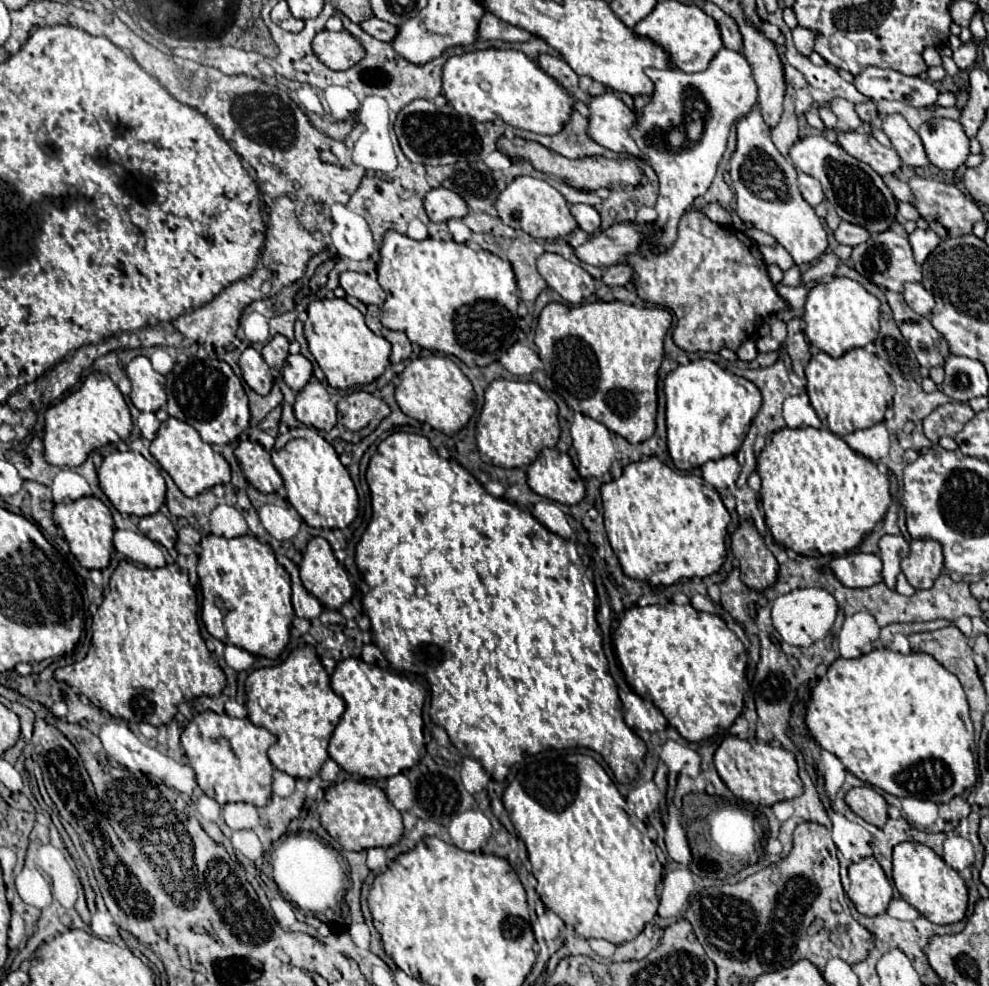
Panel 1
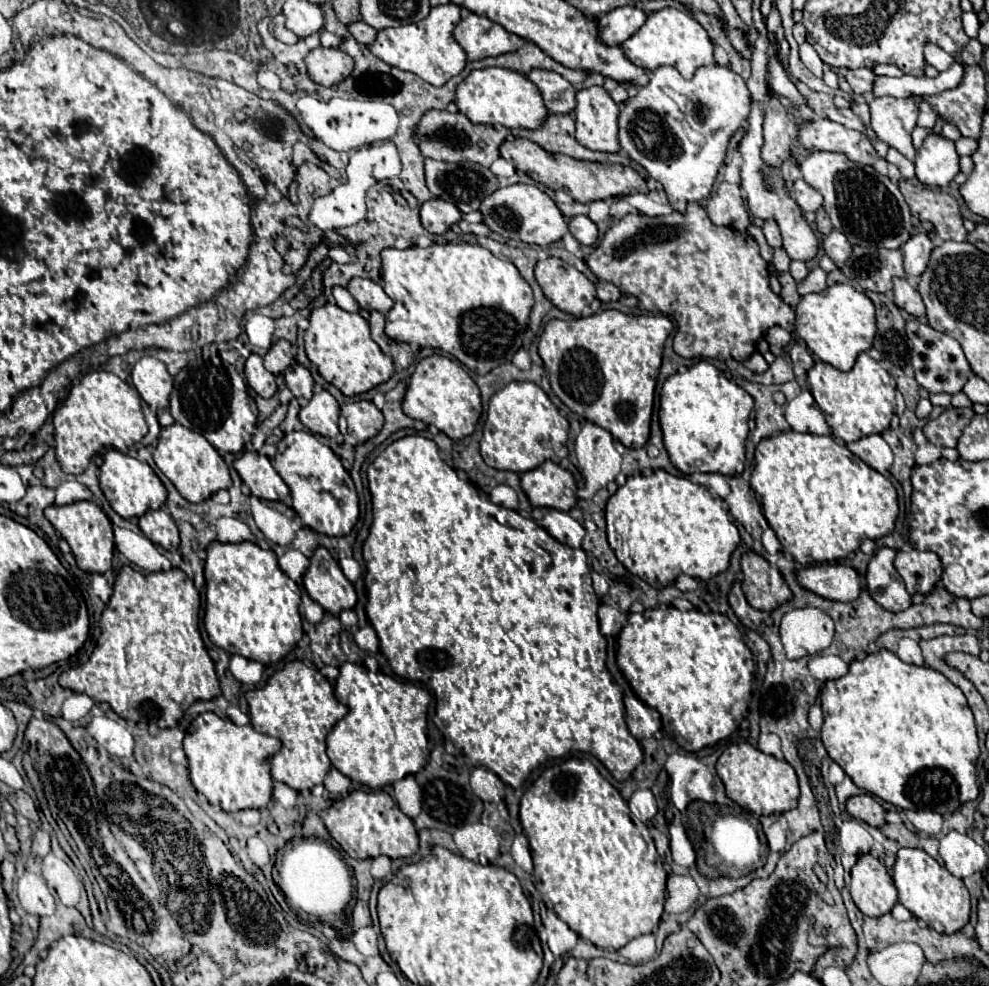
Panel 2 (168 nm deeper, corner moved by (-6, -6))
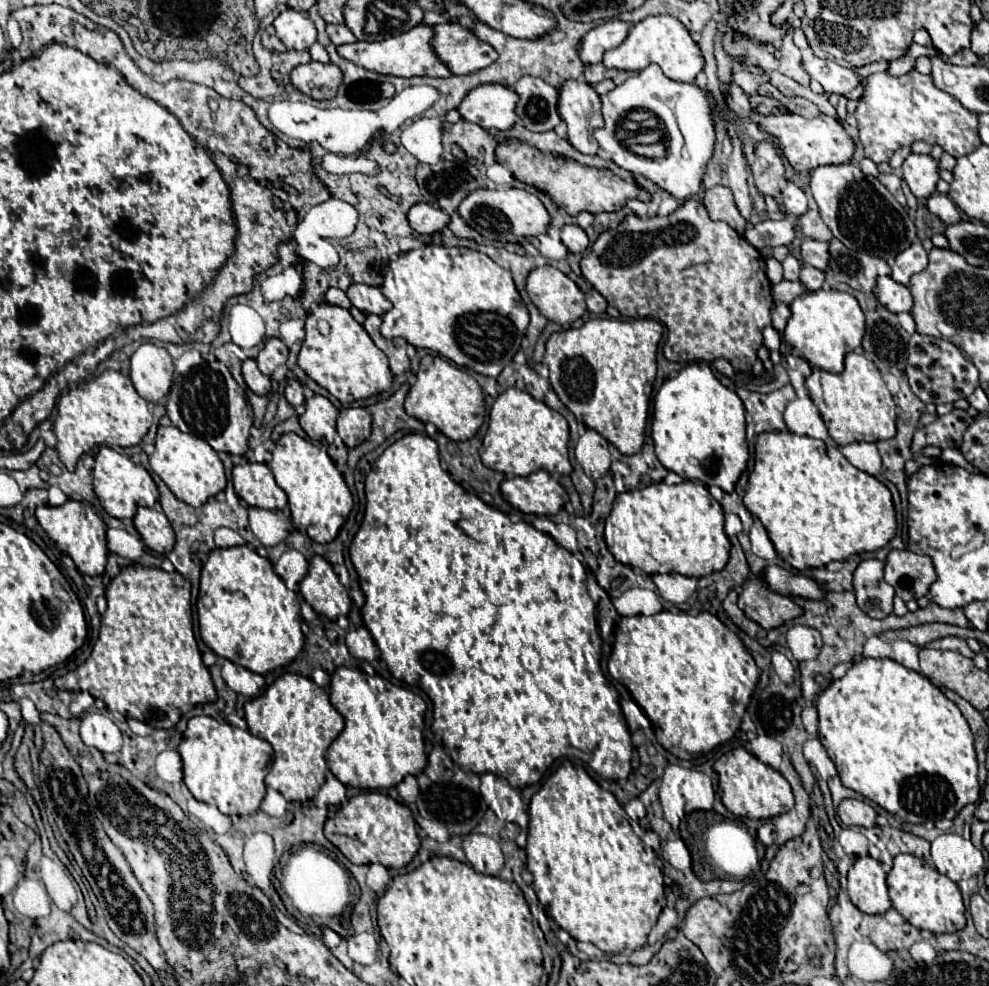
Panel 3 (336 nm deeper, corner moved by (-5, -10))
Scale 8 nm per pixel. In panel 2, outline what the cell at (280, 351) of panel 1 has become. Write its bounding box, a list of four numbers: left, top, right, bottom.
[263,339,293,375]

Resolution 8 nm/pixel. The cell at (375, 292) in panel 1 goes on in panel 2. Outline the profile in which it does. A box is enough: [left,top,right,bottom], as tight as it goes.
[347,277,393,313]

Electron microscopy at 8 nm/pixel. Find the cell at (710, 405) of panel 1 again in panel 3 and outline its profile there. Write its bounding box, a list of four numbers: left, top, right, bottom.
[652,361,748,493]

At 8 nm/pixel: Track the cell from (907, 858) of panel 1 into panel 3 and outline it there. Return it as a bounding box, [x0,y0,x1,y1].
[886,855,966,933]

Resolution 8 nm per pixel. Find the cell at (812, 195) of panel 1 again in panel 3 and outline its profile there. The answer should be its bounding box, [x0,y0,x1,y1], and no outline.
[782,183,808,215]

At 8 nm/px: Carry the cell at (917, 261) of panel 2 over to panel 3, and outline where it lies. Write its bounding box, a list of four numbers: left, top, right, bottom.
[892,243,928,285]

